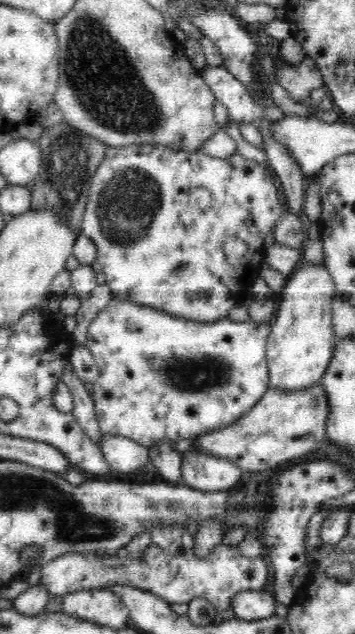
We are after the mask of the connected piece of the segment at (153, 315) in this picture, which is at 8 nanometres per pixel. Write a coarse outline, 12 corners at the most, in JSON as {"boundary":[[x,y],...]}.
{"boundary":[[111,300],[100,430],[147,448],[241,419],[271,326]]}

